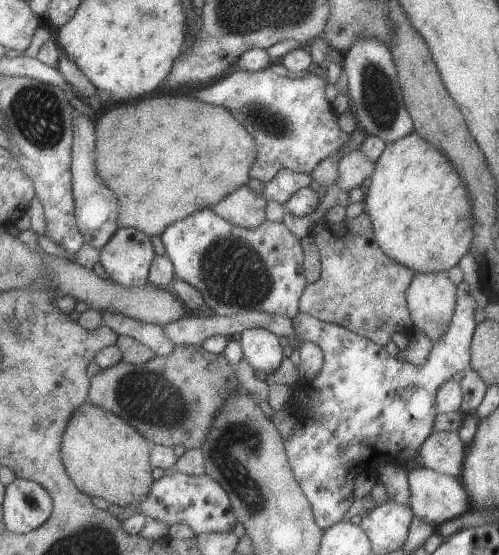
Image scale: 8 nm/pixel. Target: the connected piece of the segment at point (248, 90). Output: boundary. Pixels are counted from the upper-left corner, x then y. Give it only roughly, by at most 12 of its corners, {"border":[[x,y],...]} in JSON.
{"border":[[233,71],[188,95],[254,141],[250,179],[310,174],[349,141],[309,73]]}

